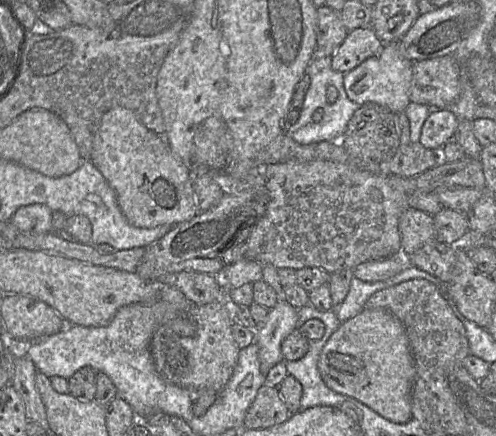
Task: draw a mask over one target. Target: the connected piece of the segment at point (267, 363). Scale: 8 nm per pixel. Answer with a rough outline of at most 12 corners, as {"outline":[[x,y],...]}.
{"outline":[[280,299],[256,328],[260,371],[284,361],[283,340],[298,329],[298,309]]}

